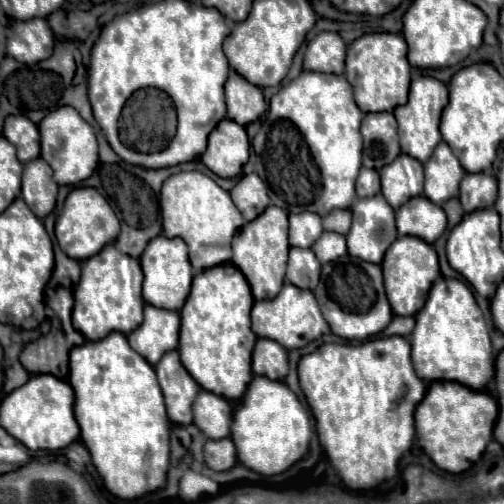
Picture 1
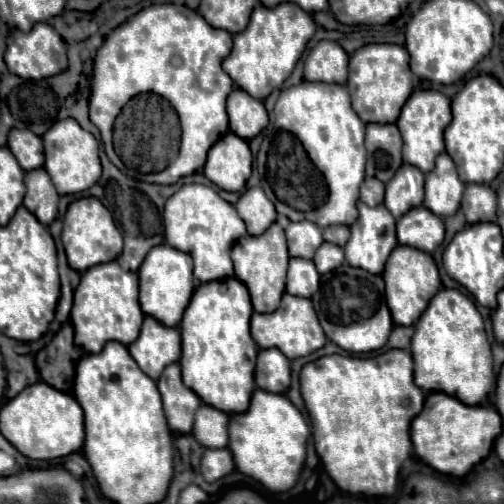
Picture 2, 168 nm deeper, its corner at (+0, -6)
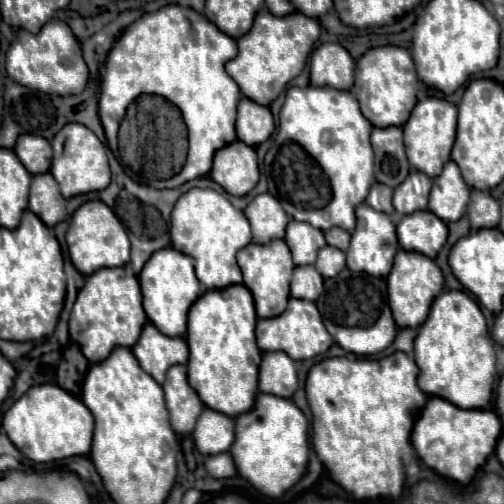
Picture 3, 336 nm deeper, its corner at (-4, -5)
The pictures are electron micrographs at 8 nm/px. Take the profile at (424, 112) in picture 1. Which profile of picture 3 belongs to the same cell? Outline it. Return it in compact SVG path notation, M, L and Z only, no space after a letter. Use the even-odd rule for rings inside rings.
M425 98L417 102L411 118L403 126L404 146L408 161L413 168L435 178L441 174L443 164L451 156L451 148L457 134L457 108L443 98Z

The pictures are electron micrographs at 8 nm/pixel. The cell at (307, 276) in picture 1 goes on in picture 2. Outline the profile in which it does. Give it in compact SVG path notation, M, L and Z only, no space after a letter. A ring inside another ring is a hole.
M289 259L287 293L311 297L319 289L319 271L309 259Z

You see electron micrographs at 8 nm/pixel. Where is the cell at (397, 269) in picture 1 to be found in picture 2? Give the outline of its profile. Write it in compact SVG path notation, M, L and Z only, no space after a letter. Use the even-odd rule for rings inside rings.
M397 245L395 251L391 251L387 267L383 271L383 281L385 281L387 305L391 307L391 317L395 325L413 325L419 319L419 315L427 309L431 297L441 289L439 271L433 257L427 255L425 251L403 245Z

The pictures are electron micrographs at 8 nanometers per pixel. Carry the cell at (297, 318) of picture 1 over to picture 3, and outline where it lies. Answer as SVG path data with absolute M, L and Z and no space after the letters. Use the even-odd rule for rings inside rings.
M291 298L287 304L287 310L281 316L269 318L269 320L257 320L255 334L257 334L257 346L261 352L283 350L293 360L315 358L327 352L333 344L331 334L327 334L327 328L323 326L323 320L319 318L317 306L313 302L299 300L299 298Z

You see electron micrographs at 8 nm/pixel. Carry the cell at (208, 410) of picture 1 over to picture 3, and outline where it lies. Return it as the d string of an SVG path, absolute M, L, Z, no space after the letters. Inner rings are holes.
M205 408L193 430L195 446L201 454L221 454L231 448L233 420L211 408Z

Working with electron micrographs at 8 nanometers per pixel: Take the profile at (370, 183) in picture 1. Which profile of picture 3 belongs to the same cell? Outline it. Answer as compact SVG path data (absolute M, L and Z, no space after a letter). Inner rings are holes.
M373 184L371 186L371 192L367 196L367 204L373 208L373 210L383 210L385 214L393 216L395 214L395 208L391 206L391 198L393 198L393 190L389 186L383 186L383 184Z

